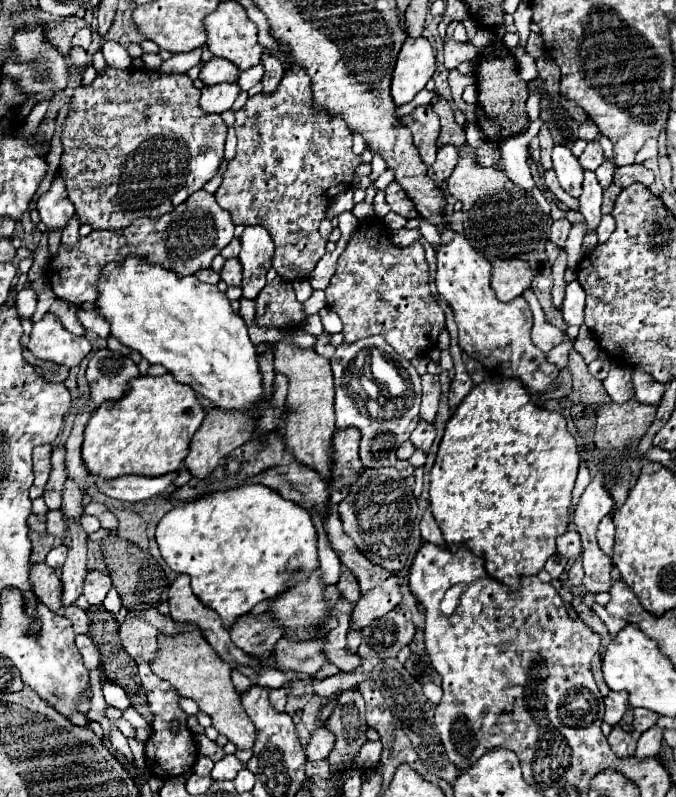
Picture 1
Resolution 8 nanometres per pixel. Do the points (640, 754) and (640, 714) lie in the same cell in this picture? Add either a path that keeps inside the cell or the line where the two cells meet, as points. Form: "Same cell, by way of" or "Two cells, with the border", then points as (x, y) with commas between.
Two cells, with the border (638, 736), (642, 735), (642, 732), (645, 732), (646, 730), (648, 730), (648, 728), (653, 728), (655, 725), (657, 725)

